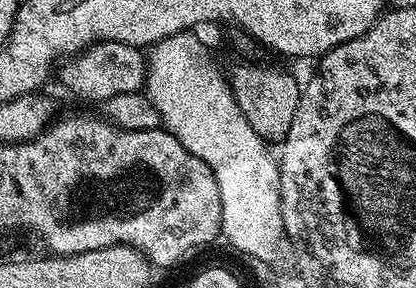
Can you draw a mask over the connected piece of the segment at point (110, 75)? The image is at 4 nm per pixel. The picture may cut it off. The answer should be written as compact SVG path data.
M95 43L80 54L71 56L59 68L58 79L60 75L61 85L70 94L102 105L107 99L118 97L120 93L140 91L144 86L145 74L146 55L141 48L131 47L125 43Z

